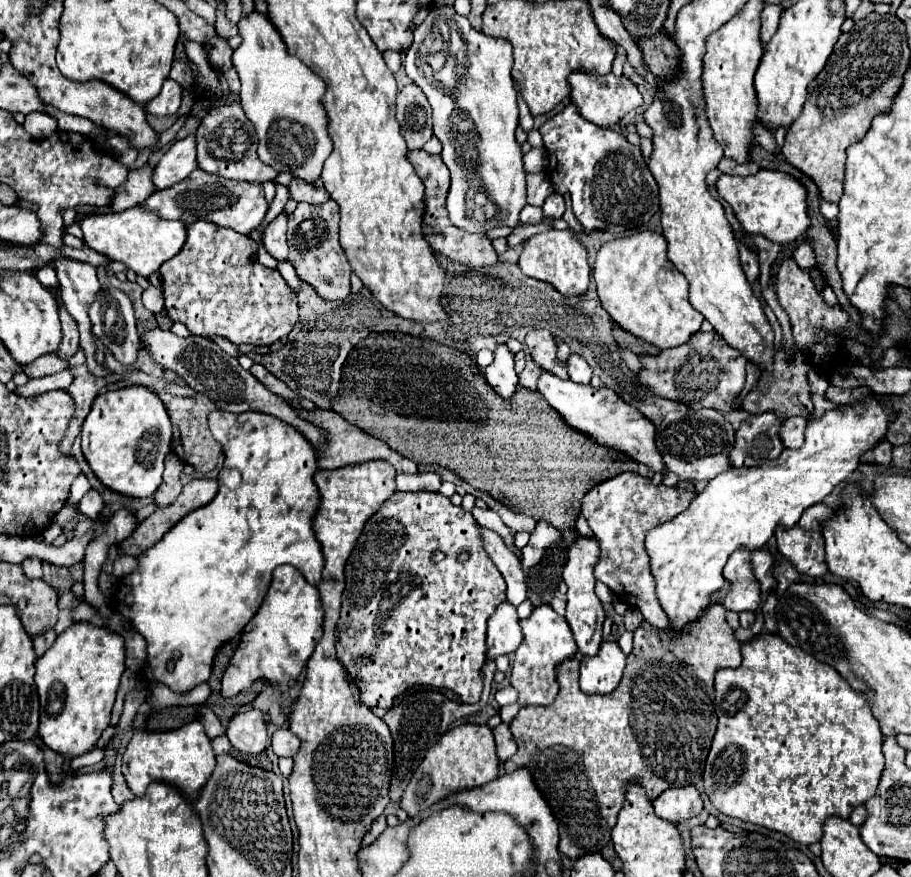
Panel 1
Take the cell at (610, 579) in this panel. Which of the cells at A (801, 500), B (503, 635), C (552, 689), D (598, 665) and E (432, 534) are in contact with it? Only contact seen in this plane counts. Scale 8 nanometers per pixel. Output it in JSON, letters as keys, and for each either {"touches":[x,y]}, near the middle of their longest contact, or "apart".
{"A":{"touches":[649,566]},"B":"apart","C":"apart","D":"apart","E":"apart"}

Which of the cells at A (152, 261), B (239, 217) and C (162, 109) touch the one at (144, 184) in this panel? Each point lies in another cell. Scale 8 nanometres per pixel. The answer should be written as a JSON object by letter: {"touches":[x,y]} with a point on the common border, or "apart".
{"A":{"touches":[123,210]},"B":{"touches":[147,196]},"C":"apart"}

